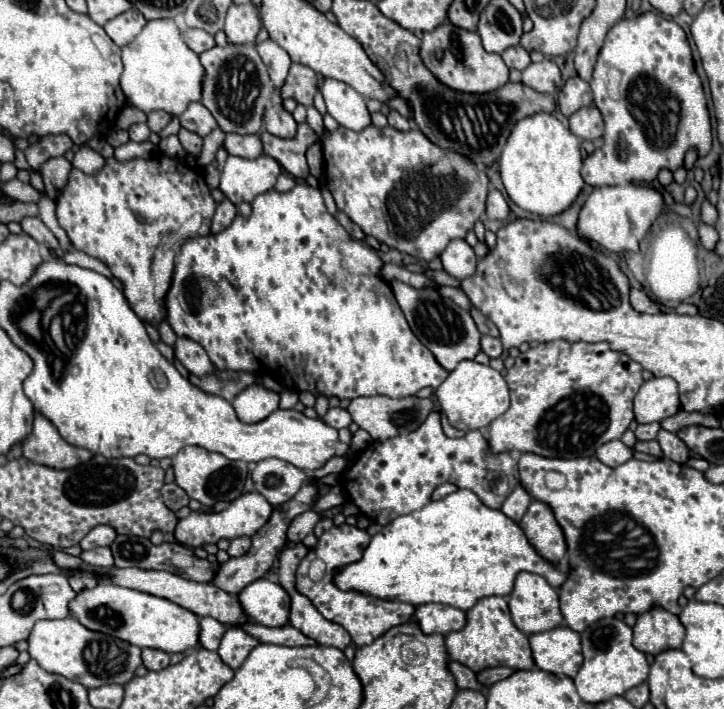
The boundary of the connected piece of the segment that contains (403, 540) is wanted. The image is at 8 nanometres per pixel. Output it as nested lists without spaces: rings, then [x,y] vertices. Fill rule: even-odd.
[[[456,490],[438,502],[428,502],[422,510],[398,516],[372,536],[364,558],[356,564],[344,566],[334,582],[340,590],[358,590],[382,600],[400,600],[414,606],[440,602],[458,610],[470,610],[478,600],[488,596],[510,596],[514,580],[520,572],[532,572],[542,576],[552,588],[560,588],[570,570],[560,570],[552,562],[544,560],[536,548],[532,548],[520,522],[508,518],[500,510],[488,508],[472,490]]]

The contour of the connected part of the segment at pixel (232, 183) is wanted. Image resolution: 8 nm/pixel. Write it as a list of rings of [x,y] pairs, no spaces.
[[[228,156],[222,176],[220,190],[232,204],[252,202],[258,194],[270,192],[280,176],[280,164],[270,156],[258,156],[254,160]]]

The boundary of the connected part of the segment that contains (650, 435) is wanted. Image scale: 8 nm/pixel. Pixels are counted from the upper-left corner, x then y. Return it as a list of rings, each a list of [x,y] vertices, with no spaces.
[[[652,422],[652,424],[640,424],[634,434],[638,440],[656,440],[656,434],[660,430],[660,424],[658,422]]]

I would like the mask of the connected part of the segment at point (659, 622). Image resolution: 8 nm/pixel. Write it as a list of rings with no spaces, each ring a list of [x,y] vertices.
[[[652,608],[638,616],[634,626],[634,646],[644,654],[660,654],[666,650],[680,650],[684,640],[684,626],[678,616]]]

